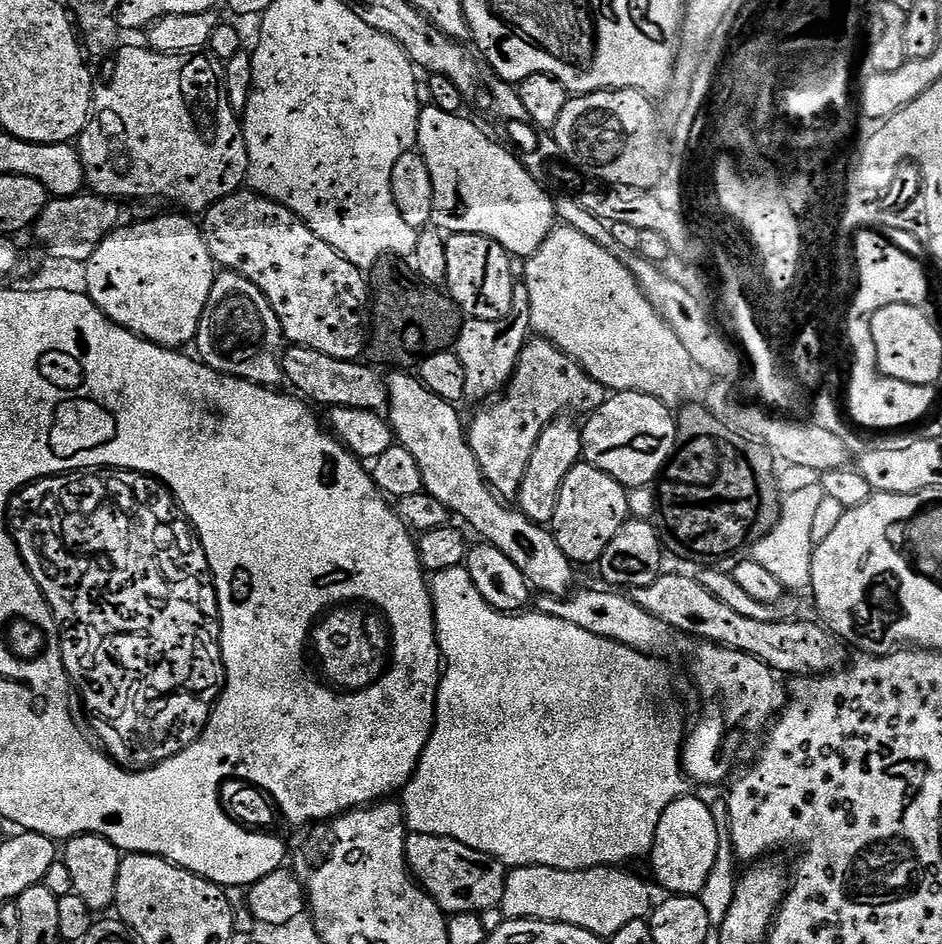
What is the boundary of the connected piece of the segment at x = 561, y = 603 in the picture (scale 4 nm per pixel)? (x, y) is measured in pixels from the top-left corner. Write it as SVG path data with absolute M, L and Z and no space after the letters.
M584 588L581 592L576 590L563 598L540 594L535 597L534 608L547 616L562 618L562 622L582 626L582 630L590 630L590 634L622 642L634 650L645 652L647 656L673 656L688 664L688 672L704 699L704 708L708 713L693 728L691 725L687 733L682 753L684 771L689 781L697 780L700 784L720 784L724 779L727 781L733 775L731 772L735 770L740 760L740 751L747 746L748 739L760 731L763 733L769 721L784 707L786 688L783 683L780 685L781 677L756 656L677 632L666 622L654 618L654 614L642 610L642 606L634 603L631 595L623 591L604 591L608 592Z

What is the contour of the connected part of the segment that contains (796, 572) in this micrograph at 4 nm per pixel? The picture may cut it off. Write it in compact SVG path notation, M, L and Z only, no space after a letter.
M821 483L806 484L781 501L780 520L774 530L760 537L753 543L751 559L758 562L764 570L774 575L787 591L804 591L811 585L812 554L814 545L811 540L813 519L824 498L824 487Z

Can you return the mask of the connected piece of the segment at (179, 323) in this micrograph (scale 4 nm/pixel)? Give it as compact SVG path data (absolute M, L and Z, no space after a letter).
M179 215L180 216L160 216L157 220L144 220L141 224L125 223L123 226L117 228L115 232L111 232L110 235L97 246L92 257L86 261L85 268L88 269L84 272L84 280L88 283L86 295L91 298L115 324L122 326L126 330L130 330L135 336L140 336L143 340L161 344L163 348L175 348L177 350L183 349L185 347L183 344L191 345L193 341L195 341L196 335L198 334L198 326L202 322L202 310L208 304L208 299L212 293L212 287L216 281L216 273L218 271L218 265L216 261L212 259L210 250L204 241L204 233L201 225L197 223L197 221L195 224L195 222L192 221L195 219L189 218L187 215Z

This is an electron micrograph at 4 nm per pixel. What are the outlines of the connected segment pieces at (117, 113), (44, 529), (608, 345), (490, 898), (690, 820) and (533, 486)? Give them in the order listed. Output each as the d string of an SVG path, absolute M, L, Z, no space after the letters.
M132 44L129 48L121 47L115 53L116 65L112 68L112 77L105 88L97 87L92 97L92 115L88 118L88 125L78 137L78 151L80 161L84 167L84 179L87 187L95 195L105 198L115 198L117 201L144 200L147 196L161 196L164 200L173 200L181 204L183 211L188 214L203 214L208 211L209 204L218 202L230 194L241 191L248 179L248 155L244 141L244 129L241 117L232 109L224 85L224 64L215 56L204 50L197 50L191 54L162 54L153 52L147 46Z
M81 470L79 472L70 472L61 474L59 476L45 476L42 480L37 480L33 483L27 484L26 487L20 489L11 500L8 501L7 514L8 530L12 533L12 540L18 546L20 557L24 559L24 564L30 570L30 574L34 578L34 582L38 582L38 586L42 590L42 594L48 599L48 605L52 607L52 613L56 619L57 625L60 629L60 653L62 654L62 662L64 669L68 671L68 678L72 681L72 687L84 699L84 712L86 718L98 718L98 716L108 716L104 718L106 724L120 724L118 728L122 730L114 730L108 732L108 728L104 728L104 737L99 740L102 746L110 746L110 750L114 750L114 754L118 754L115 760L122 768L129 770L143 770L153 767L169 760L172 756L177 756L182 750L186 750L194 743L202 734L202 730L208 725L208 719L212 713L213 707L217 700L220 699L220 689L224 687L224 659L220 653L220 607L216 605L216 587L212 585L212 574L208 571L208 559L204 553L204 548L200 545L200 538L196 535L191 524L188 523L188 517L184 515L184 511L180 505L176 503L176 497L160 483L159 480L144 475L143 472L125 472L123 470L104 470L97 474L95 471Z
M556 226L535 254L527 257L525 264L528 265L524 268L522 283L530 294L530 322L537 337L548 340L574 358L607 391L644 393L670 408L697 397L699 375L686 346L678 342L678 334L674 334L658 310L650 306L630 270L618 262L614 254L602 250L598 242L586 238L586 234L578 230Z
M411 833L406 840L408 871L445 914L482 913L499 905L504 893L505 865L454 838Z
M692 795L679 796L666 806L650 853L657 882L665 888L665 893L674 896L700 896L720 856L720 828L716 825L716 816L708 809L706 801Z
M569 418L552 420L546 430L538 438L538 446L534 446L534 454L530 454L530 466L526 466L526 474L522 478L518 497L519 511L536 524L551 525L554 510L558 506L558 494L562 490L562 482L574 466L581 463L584 455L584 438L581 425Z

